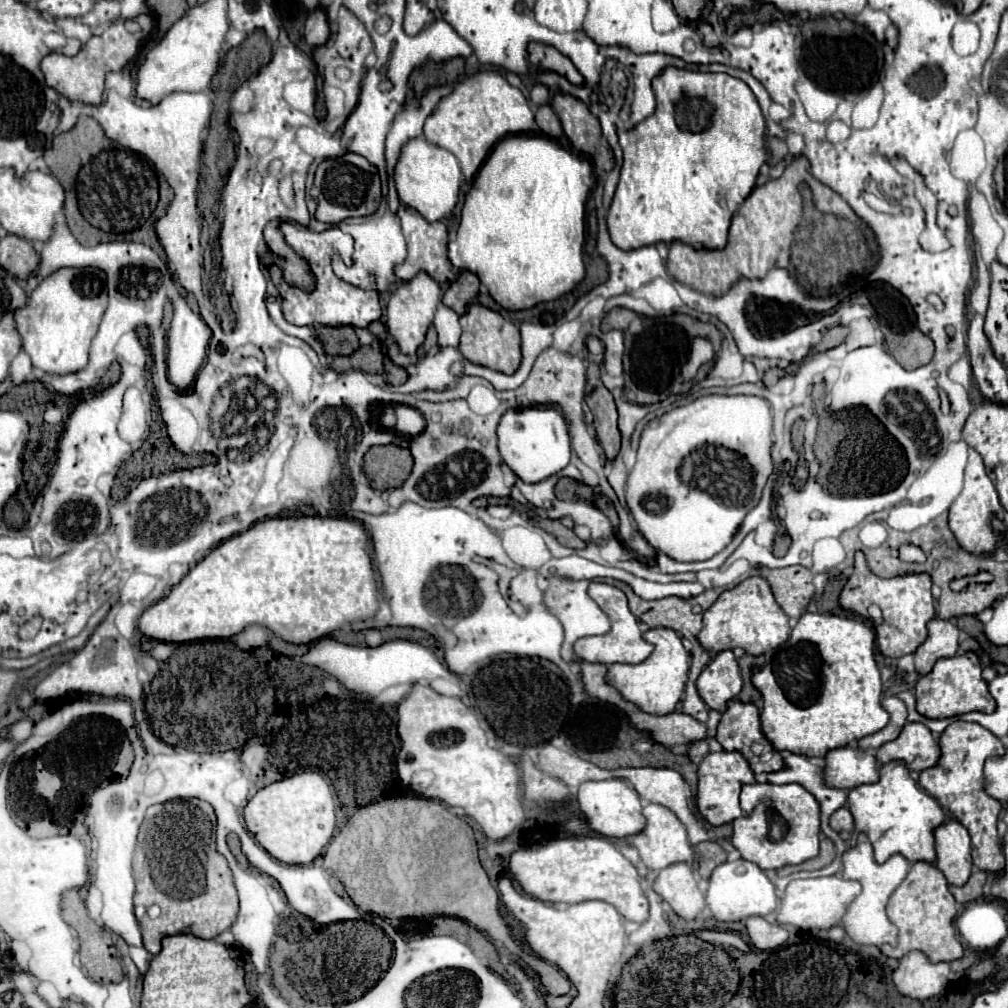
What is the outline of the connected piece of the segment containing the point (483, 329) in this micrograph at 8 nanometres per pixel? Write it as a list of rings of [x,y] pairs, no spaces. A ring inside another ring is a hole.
[[[477,302],[467,306],[467,312],[459,318],[459,322],[463,328],[459,352],[469,362],[487,366],[487,368],[503,372],[503,374],[513,374],[519,368],[519,364],[521,364],[521,336],[513,322],[505,320],[499,312],[493,312]]]

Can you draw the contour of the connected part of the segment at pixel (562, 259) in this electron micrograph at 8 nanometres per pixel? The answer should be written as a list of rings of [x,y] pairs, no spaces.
[[[505,136],[491,152],[491,156],[485,160],[485,164],[479,168],[471,190],[465,196],[463,212],[461,212],[461,224],[457,230],[455,244],[449,244],[449,258],[453,266],[461,270],[469,270],[479,276],[481,284],[487,286],[489,294],[497,304],[501,304],[507,310],[523,310],[523,308],[533,308],[539,302],[555,300],[567,292],[571,292],[585,276],[585,266],[583,266],[583,232],[585,232],[585,200],[589,194],[593,182],[593,168],[591,162],[585,156],[573,154],[571,150],[563,148],[557,140],[549,136]]]

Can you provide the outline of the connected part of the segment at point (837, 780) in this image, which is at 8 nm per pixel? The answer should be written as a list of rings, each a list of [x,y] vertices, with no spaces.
[[[853,746],[833,748],[823,760],[823,778],[827,786],[851,790],[855,786],[879,780],[879,766],[871,750],[859,750]]]

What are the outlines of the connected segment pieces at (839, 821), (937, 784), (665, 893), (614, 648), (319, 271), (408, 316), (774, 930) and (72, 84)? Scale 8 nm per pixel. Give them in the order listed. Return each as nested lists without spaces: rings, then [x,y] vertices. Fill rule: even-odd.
[[[839,808],[835,810],[835,814],[831,814],[831,828],[835,832],[853,832],[853,816],[849,812],[849,808]]]
[[[953,720],[943,730],[937,744],[939,744],[941,756],[933,768],[927,768],[919,774],[919,784],[941,806],[945,806],[955,820],[959,820],[969,830],[973,864],[981,870],[991,870],[995,874],[1001,874],[1003,862],[1005,862],[999,836],[997,836],[997,820],[1001,812],[1001,802],[991,798],[983,790],[983,764],[989,756],[1003,756],[1005,746],[987,728],[975,722],[963,722],[963,720]]]
[[[685,862],[663,868],[655,878],[653,890],[685,920],[697,918],[705,908],[703,892],[697,888],[693,868]]]
[[[591,582],[589,584],[589,596],[599,604],[599,608],[609,616],[611,620],[611,630],[603,636],[587,636],[579,638],[575,642],[575,654],[585,660],[585,662],[599,662],[599,664],[613,664],[613,662],[623,662],[623,664],[639,664],[649,658],[653,652],[653,646],[643,640],[641,630],[639,630],[639,620],[631,614],[627,606],[627,596],[611,584],[605,582]]]
[[[281,222],[279,230],[285,236],[285,242],[307,262],[309,272],[313,276],[313,288],[311,290],[301,290],[297,286],[287,286],[283,280],[283,272],[279,266],[271,264],[269,274],[273,284],[277,286],[281,294],[281,304],[283,304],[283,314],[285,320],[295,324],[295,326],[353,326],[353,328],[367,328],[371,322],[381,318],[381,302],[379,302],[379,292],[377,290],[363,290],[359,286],[353,286],[339,276],[335,276],[331,262],[333,258],[341,258],[347,266],[353,266],[353,238],[345,234],[341,228],[333,226],[325,232],[313,232],[301,224],[295,222]]]
[[[419,272],[413,280],[401,282],[393,290],[387,302],[387,330],[397,340],[399,350],[403,354],[415,354],[417,348],[423,344],[427,328],[433,322],[439,300],[441,300],[441,288],[427,272]]]
[[[751,916],[747,920],[747,930],[749,930],[751,944],[759,950],[777,948],[777,946],[785,944],[789,938],[789,932],[785,928],[781,928],[779,924],[771,924],[771,922],[763,920],[761,916]]]
[[[141,14],[131,20],[113,22],[101,36],[91,36],[89,42],[83,44],[83,48],[75,56],[63,56],[57,52],[47,54],[41,60],[41,70],[45,74],[47,84],[67,100],[99,106],[103,100],[103,82],[107,70],[121,70],[137,54],[141,40],[151,32],[151,28],[153,16]]]

